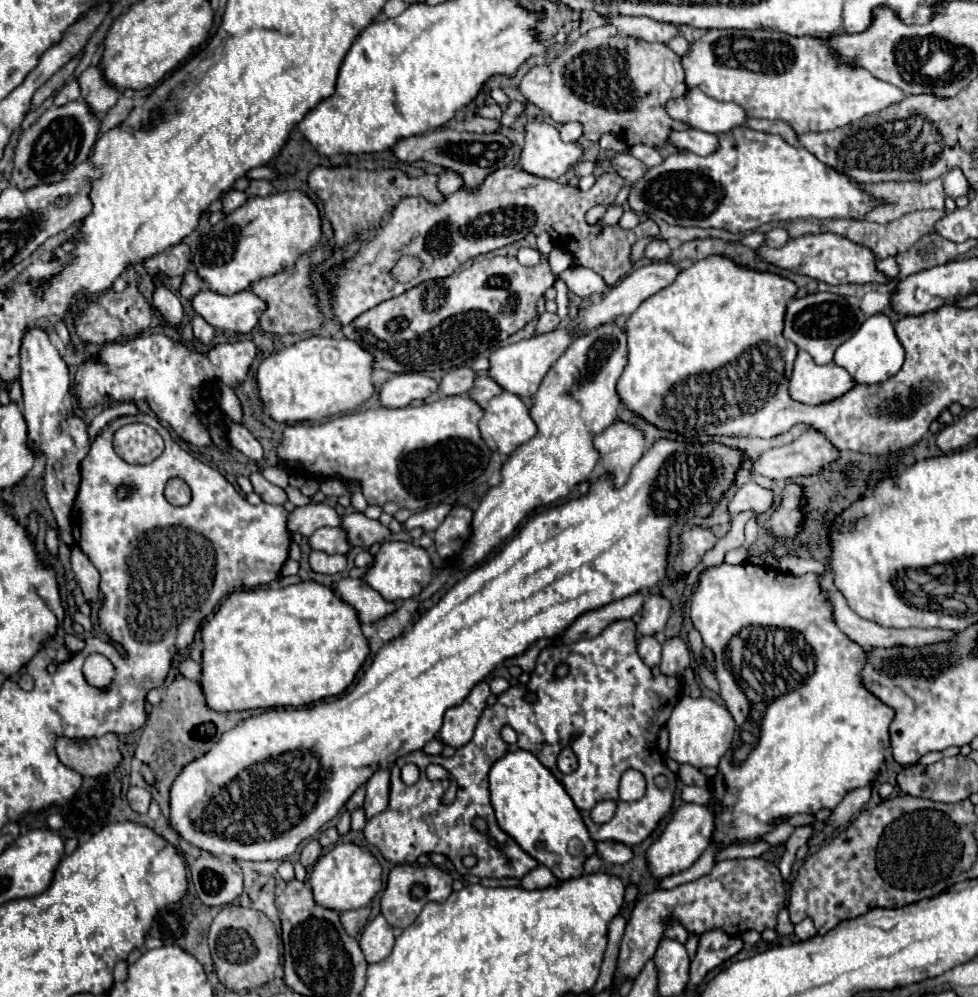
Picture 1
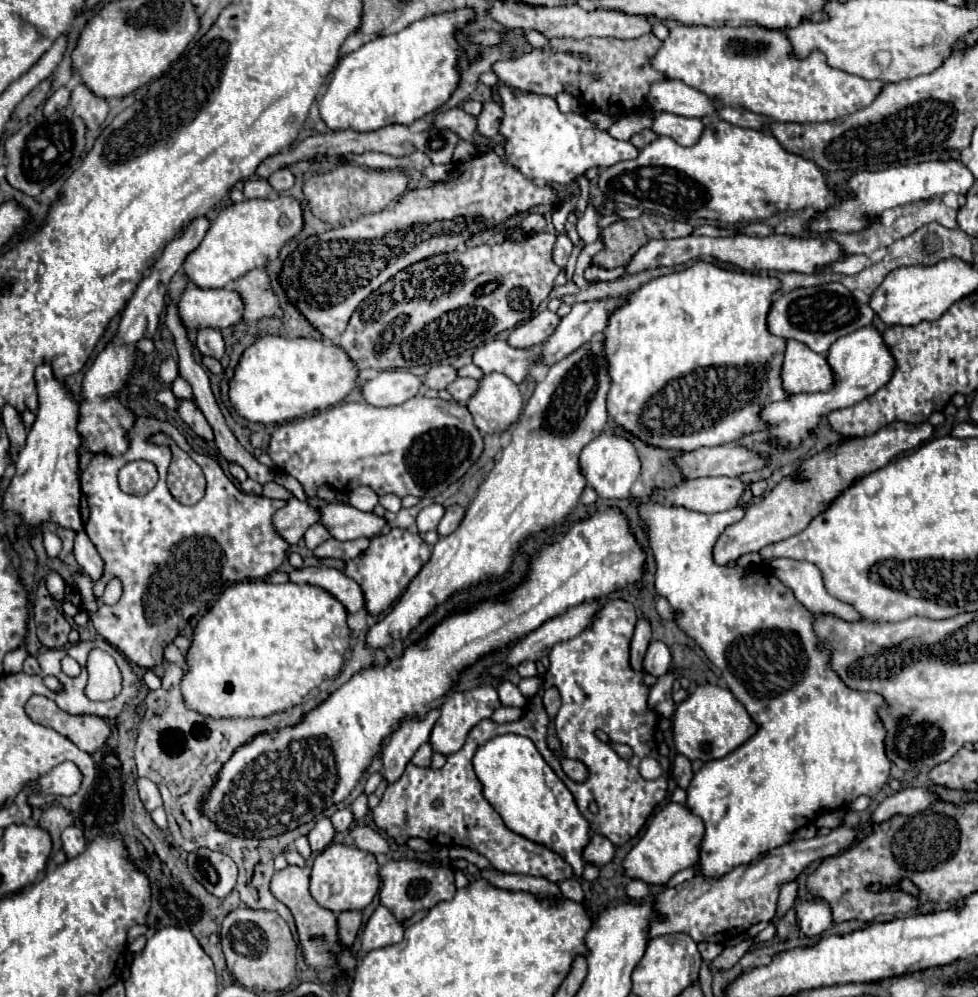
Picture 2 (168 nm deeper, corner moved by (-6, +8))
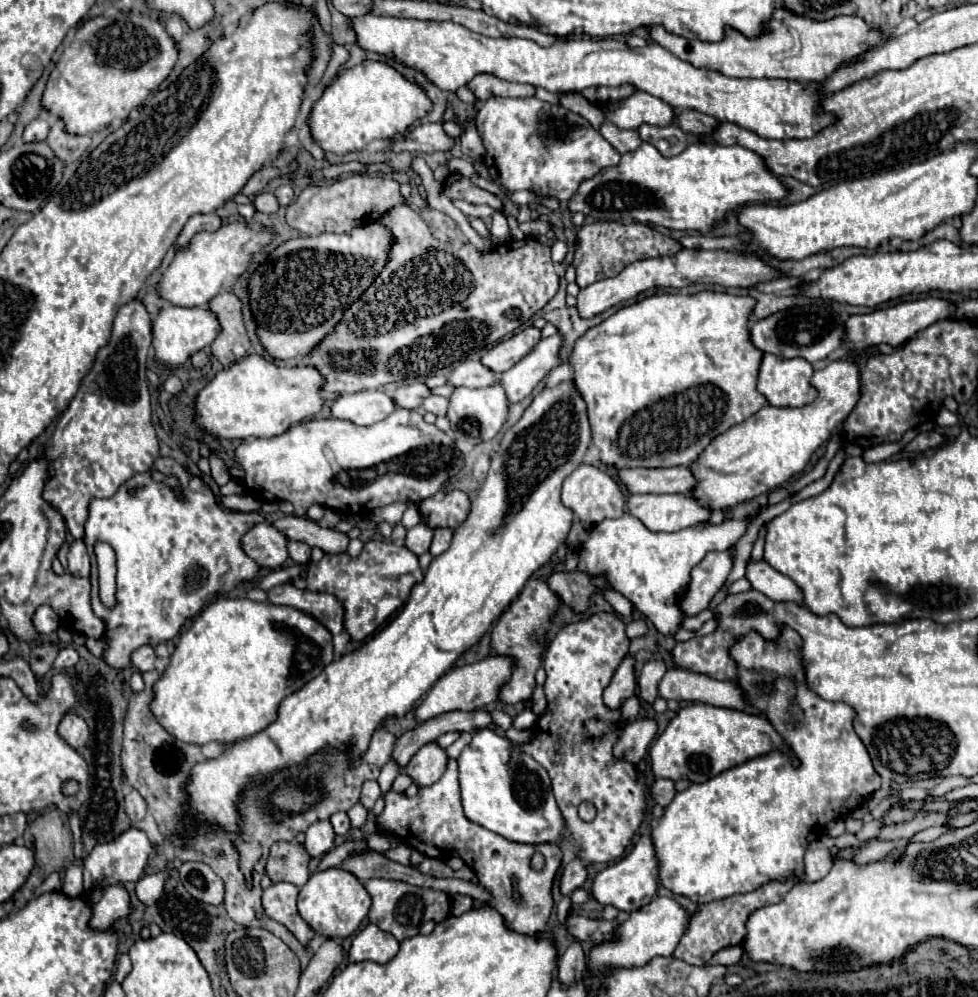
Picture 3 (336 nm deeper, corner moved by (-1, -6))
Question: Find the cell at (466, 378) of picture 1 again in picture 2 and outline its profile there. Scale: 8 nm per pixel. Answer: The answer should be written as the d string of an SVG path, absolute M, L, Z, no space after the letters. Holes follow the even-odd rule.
M432 366L422 380L424 380L424 388L442 390L446 388L446 384L456 380L456 370L452 366Z

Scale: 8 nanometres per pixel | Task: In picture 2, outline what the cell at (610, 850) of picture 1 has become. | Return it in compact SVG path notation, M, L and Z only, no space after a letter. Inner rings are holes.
M594 834L582 852L582 858L590 864L596 864L596 866L610 862L612 856L614 856L614 846L610 844L608 838L604 838L600 834Z

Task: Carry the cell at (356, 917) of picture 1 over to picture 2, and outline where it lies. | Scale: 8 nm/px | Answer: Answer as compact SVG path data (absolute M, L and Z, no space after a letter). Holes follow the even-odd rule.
M340 912L338 914L338 940L342 946L350 948L356 940L360 928L360 912Z

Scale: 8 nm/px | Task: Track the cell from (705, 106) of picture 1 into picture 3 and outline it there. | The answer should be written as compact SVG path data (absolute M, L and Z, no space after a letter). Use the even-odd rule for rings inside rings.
M635 92L629 98L607 104L605 118L613 122L619 128L637 130L641 124L653 124L653 126L669 126L675 122L675 110L663 102L661 98L655 98L647 92Z

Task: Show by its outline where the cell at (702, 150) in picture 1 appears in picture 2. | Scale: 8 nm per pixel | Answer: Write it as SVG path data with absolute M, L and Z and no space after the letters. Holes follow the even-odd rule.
M660 112L654 118L652 130L660 136L668 136L668 138L676 140L676 144L680 144L680 146L692 146L702 136L704 126L698 118L684 118L684 116Z

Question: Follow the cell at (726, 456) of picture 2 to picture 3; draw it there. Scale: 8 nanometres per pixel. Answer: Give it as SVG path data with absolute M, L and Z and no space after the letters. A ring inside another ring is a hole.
M629 468L619 470L621 480L633 494L689 494L697 486L691 468Z

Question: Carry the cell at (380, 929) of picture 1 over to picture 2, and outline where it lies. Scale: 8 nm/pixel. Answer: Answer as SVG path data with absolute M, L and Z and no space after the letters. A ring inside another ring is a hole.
M378 906L370 920L366 922L366 928L362 932L362 950L370 952L374 948L384 948L398 944L404 936L404 926L398 922L388 908Z

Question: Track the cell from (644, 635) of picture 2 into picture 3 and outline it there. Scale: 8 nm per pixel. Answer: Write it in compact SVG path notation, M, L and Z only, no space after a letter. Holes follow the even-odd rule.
M627 656L621 662L621 666L617 668L611 684L607 686L607 690L603 694L603 700L605 700L607 706L619 708L635 692L637 682L635 682L635 670L633 670L633 666L635 666L635 658Z

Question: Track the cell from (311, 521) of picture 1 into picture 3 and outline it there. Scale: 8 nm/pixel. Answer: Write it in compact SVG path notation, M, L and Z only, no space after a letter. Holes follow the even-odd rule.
M269 522L255 524L243 536L243 550L255 562L259 562L259 566L269 570L281 568L283 562L289 558L287 544L289 544L289 538Z

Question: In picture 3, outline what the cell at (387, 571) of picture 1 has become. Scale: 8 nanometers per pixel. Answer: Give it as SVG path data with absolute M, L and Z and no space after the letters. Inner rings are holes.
M371 540L365 544L359 558L349 558L347 554L325 554L319 562L309 562L309 574L299 584L303 588L315 590L315 592L329 592L337 596L345 608L345 630L353 640L365 640L373 632L377 632L385 622L407 602L411 588L423 580L423 570L419 566L417 554L411 554L405 546L395 546L393 542L377 542Z

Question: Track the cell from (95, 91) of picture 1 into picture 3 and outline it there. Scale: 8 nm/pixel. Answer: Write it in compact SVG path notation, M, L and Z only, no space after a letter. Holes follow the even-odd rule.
M57 116L49 118L49 136L47 136L47 144L55 150L55 154L59 154L59 158L63 158L63 162L75 162L79 160L85 150L91 144L91 136L73 136L65 130L65 122Z

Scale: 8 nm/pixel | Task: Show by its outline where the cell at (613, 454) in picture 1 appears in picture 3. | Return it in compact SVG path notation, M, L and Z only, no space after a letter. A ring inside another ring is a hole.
M581 464L563 482L563 504L575 512L575 516L587 524L599 524L605 518L619 518L625 514L627 498L623 496L619 484L603 470L591 464Z

